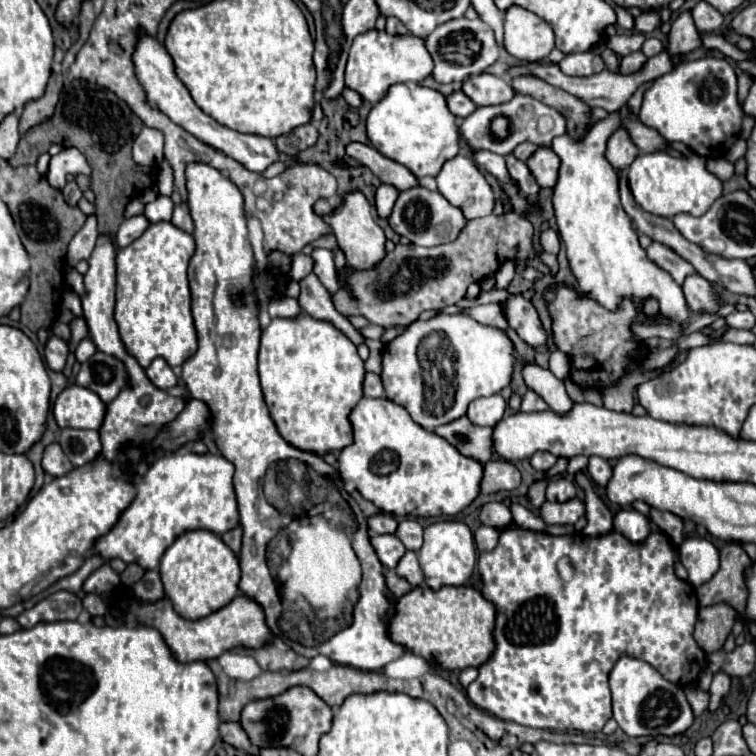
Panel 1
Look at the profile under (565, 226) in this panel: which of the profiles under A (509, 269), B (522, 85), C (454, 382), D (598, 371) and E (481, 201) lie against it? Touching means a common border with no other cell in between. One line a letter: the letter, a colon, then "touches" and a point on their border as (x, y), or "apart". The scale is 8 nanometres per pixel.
A: apart
B: touches (578, 136)
C: apart
D: touches (611, 310)
E: apart

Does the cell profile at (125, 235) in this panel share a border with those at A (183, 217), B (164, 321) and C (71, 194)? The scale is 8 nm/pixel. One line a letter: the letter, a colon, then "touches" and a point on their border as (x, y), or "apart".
A: apart
B: touches (135, 239)
C: apart

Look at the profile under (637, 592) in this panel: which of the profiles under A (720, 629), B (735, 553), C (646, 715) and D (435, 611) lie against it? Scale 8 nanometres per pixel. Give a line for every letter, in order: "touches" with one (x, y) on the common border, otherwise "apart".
A: touches (693, 636)
B: touches (696, 598)
C: touches (643, 661)
D: touches (494, 623)

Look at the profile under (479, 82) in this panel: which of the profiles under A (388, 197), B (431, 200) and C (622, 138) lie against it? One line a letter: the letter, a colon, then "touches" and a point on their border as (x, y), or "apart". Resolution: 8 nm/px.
A: apart
B: apart
C: apart

